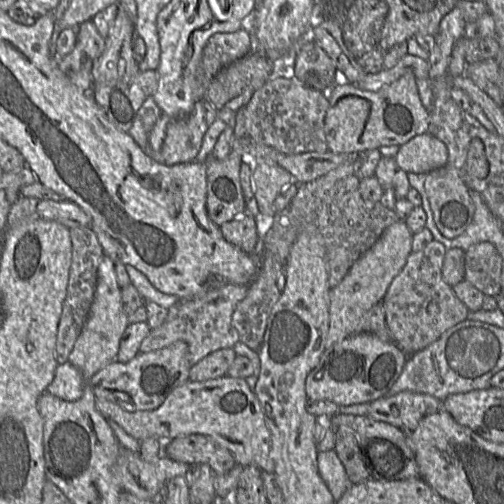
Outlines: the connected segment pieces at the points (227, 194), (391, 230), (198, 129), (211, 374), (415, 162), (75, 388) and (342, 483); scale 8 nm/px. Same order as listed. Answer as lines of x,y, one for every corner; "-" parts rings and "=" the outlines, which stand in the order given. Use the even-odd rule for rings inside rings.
246,105
236,111
232,126
234,132
233,147
229,155
225,159
219,160
211,154
205,161
207,166
207,213
213,223
218,226
233,220
237,214
246,210
246,199
244,198
240,182
240,168
243,163
243,155
249,152
249,147
257,141
252,140
247,134
245,111
=
404,220
384,230
377,242
350,268
344,279
330,292
329,330
326,349
357,333
361,318
382,301
392,280
405,266
412,253
413,233
=
203,98
189,114
170,119
159,152
152,152
149,146
144,151
158,163
167,166
193,162
206,131
217,118
218,110
=
234,348
214,351
191,367
188,380
206,381
225,376
236,356
=
426,132
401,145
393,159
407,173
428,173
448,163
448,150
441,140
=
68,361
57,364
52,383
46,391
65,401
76,401
83,395
85,381
80,371
=
335,450
318,453
319,474
329,488
335,501
339,500
347,489
353,485

